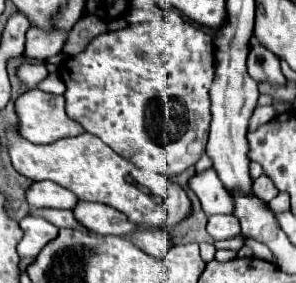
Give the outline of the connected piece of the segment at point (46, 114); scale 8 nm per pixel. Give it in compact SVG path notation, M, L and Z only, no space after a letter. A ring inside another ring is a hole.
M30 89L16 103L20 135L30 143L54 143L62 137L84 133L82 125L70 119L64 111L64 97Z

